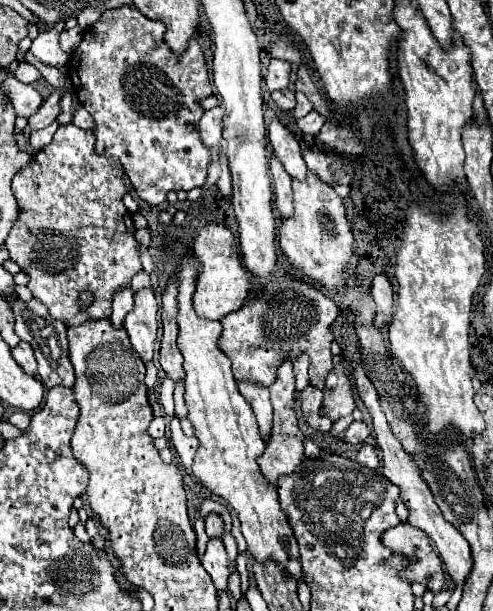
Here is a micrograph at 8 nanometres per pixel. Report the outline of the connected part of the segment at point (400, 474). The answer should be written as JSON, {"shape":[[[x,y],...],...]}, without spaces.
{"shape":[[[358,366],[358,368],[354,370],[354,384],[356,384],[356,390],[358,390],[362,402],[366,404],[368,412],[372,414],[372,420],[374,420],[376,442],[378,442],[378,448],[380,448],[380,452],[382,452],[382,468],[380,468],[380,474],[382,474],[386,480],[390,480],[392,484],[396,484],[396,486],[400,488],[400,498],[402,498],[402,502],[404,502],[406,508],[408,508],[408,524],[412,524],[412,526],[424,530],[424,532],[434,540],[434,544],[436,544],[436,548],[438,548],[438,554],[440,554],[440,558],[442,558],[442,562],[444,562],[448,574],[454,578],[454,582],[464,582],[466,576],[468,576],[468,572],[470,572],[470,568],[472,568],[472,556],[470,556],[470,546],[468,546],[468,542],[464,540],[464,536],[462,536],[450,522],[446,522],[446,520],[442,518],[440,508],[436,506],[430,488],[428,488],[426,482],[422,480],[418,466],[412,462],[412,456],[402,448],[402,444],[394,438],[394,434],[392,434],[392,430],[390,430],[390,426],[388,426],[388,422],[386,422],[386,418],[384,418],[384,412],[382,412],[382,408],[380,408],[378,392],[376,392],[374,384],[368,380],[368,376],[364,374],[362,366]]]}

